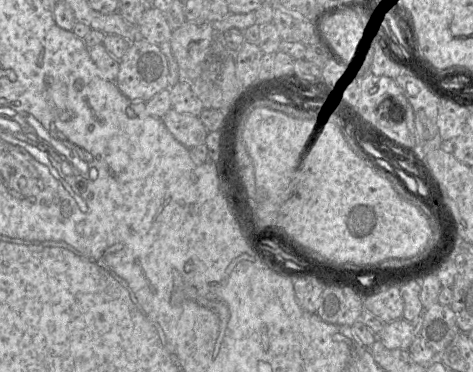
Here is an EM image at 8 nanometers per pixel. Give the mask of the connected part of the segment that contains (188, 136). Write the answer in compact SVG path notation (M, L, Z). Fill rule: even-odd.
M172 108L161 119L174 138L185 147L205 143L208 131L198 116L179 113Z

